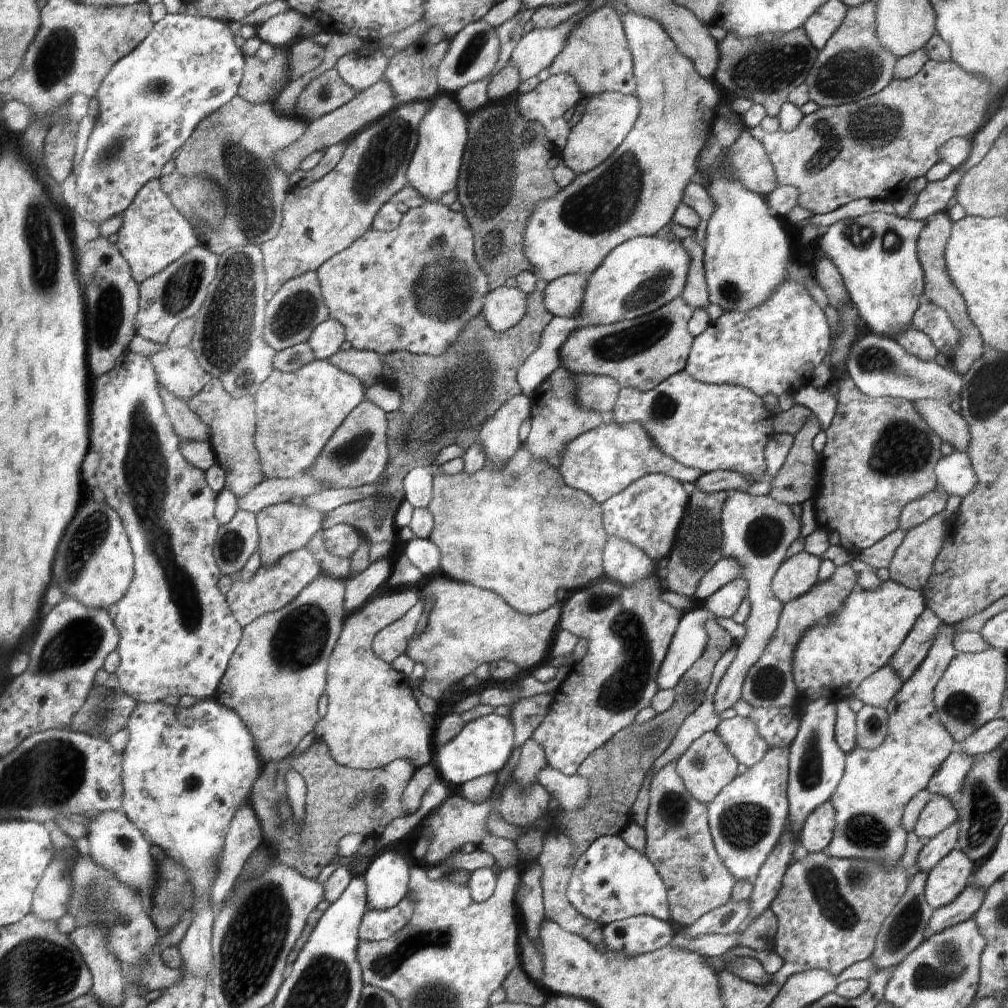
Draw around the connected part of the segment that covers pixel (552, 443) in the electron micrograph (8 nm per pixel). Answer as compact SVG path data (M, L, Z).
M560 366L546 380L538 386L538 390L534 392L531 398L531 431L523 443L536 460L546 460L550 466L558 468L562 454L566 452L566 446L586 434L602 426L605 416L592 412L592 410L584 410L582 406L578 406L576 402L576 378L569 369Z

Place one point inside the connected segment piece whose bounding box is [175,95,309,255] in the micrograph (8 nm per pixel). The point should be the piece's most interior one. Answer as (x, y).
(235, 145)

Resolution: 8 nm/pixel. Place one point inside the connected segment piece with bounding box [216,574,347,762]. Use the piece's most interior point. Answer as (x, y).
(275, 678)

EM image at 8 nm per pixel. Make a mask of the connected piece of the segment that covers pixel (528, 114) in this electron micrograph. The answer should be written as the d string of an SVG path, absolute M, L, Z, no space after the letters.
M553 74L544 81L540 81L536 90L528 94L520 95L516 100L516 108L520 116L528 122L539 122L544 125L546 136L558 144L560 152L565 147L569 132L571 130L569 123L564 119L564 112L576 106L584 98L581 93L580 85L570 74Z

